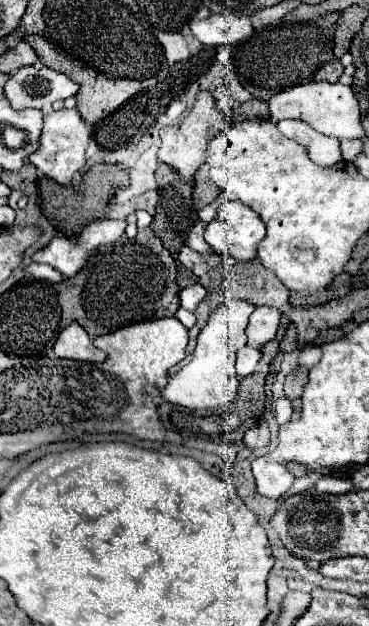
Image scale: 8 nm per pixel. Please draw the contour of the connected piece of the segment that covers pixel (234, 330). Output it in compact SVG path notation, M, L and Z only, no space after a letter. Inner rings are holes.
M229 299L209 315L207 325L197 335L197 347L191 363L187 363L177 375L169 377L167 387L161 391L161 395L169 403L189 409L213 409L231 403L237 397L239 381L235 373L235 353L247 343L247 319L255 311L255 307L257 305L253 305L251 301Z

